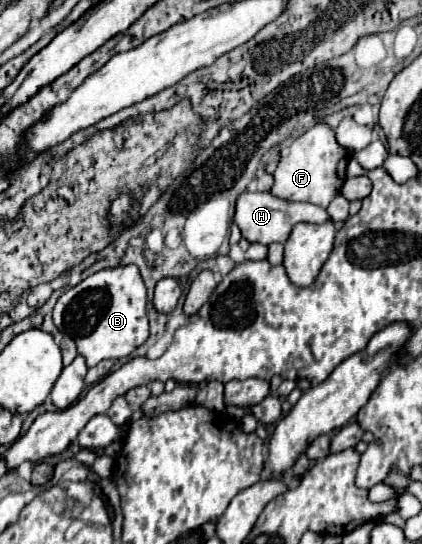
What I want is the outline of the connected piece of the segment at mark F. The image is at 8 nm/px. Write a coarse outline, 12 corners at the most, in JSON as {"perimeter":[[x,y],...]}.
{"perimeter":[[319,123],[291,141],[271,193],[327,207],[347,149]]}

